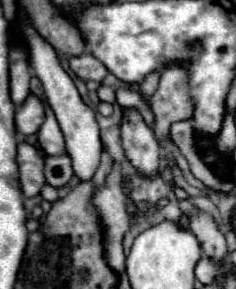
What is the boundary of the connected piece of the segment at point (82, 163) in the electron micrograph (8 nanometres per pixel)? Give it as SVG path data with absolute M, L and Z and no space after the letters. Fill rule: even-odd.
M24 25L24 37L28 41L28 47L30 47L30 61L32 61L32 69L34 69L34 75L42 81L42 87L44 87L44 93L48 97L48 105L52 107L58 123L60 123L60 129L64 133L64 139L66 139L66 153L70 155L72 159L72 169L74 169L74 175L80 179L80 181L92 181L98 165L100 165L100 153L102 153L102 141L100 141L100 133L98 133L98 123L94 119L94 113L92 109L80 99L78 95L78 89L74 87L74 81L70 79L70 75L66 75L66 71L62 69L54 49L30 27L30 25Z

